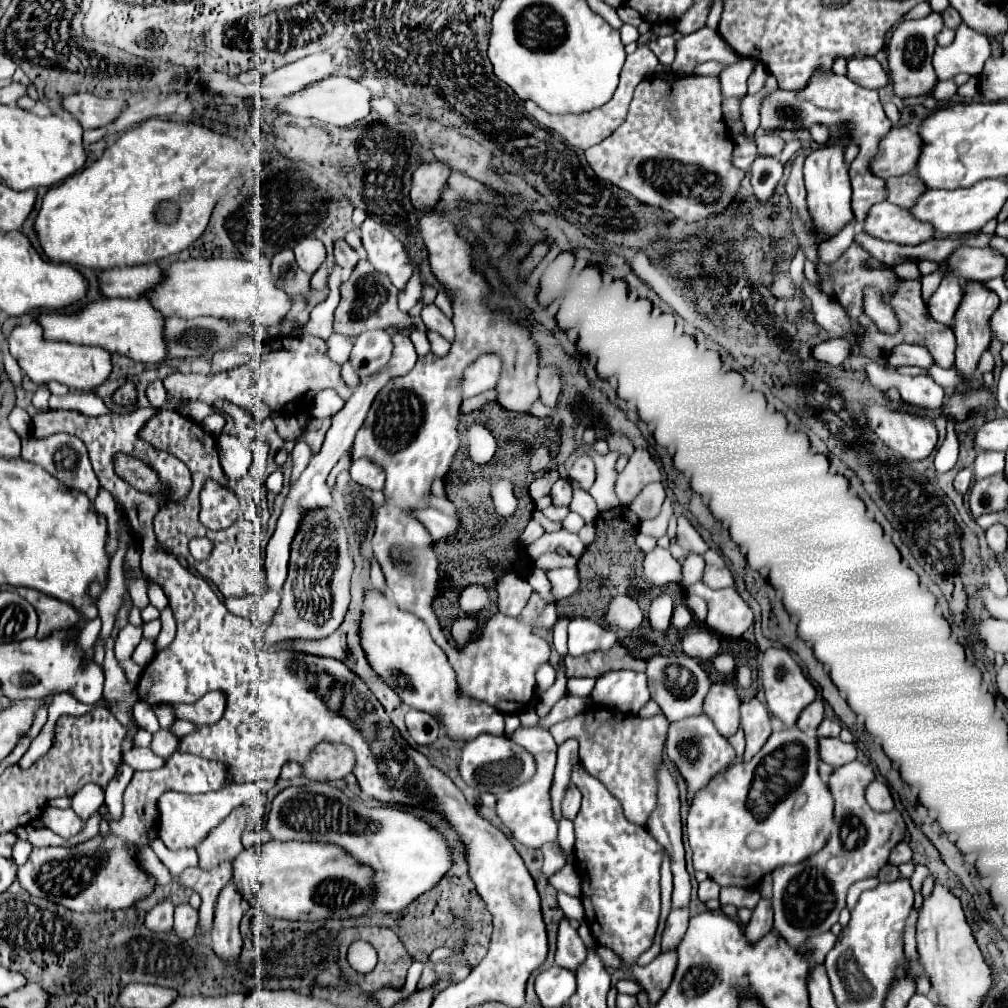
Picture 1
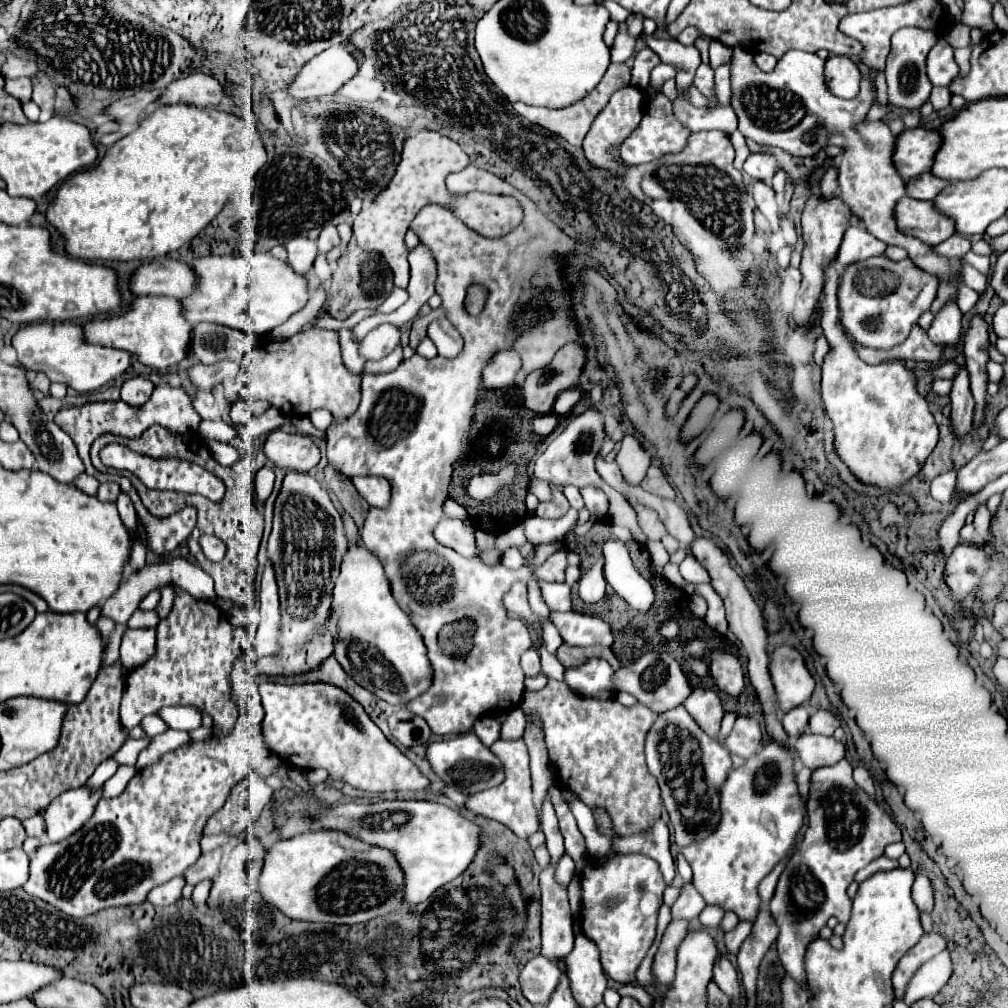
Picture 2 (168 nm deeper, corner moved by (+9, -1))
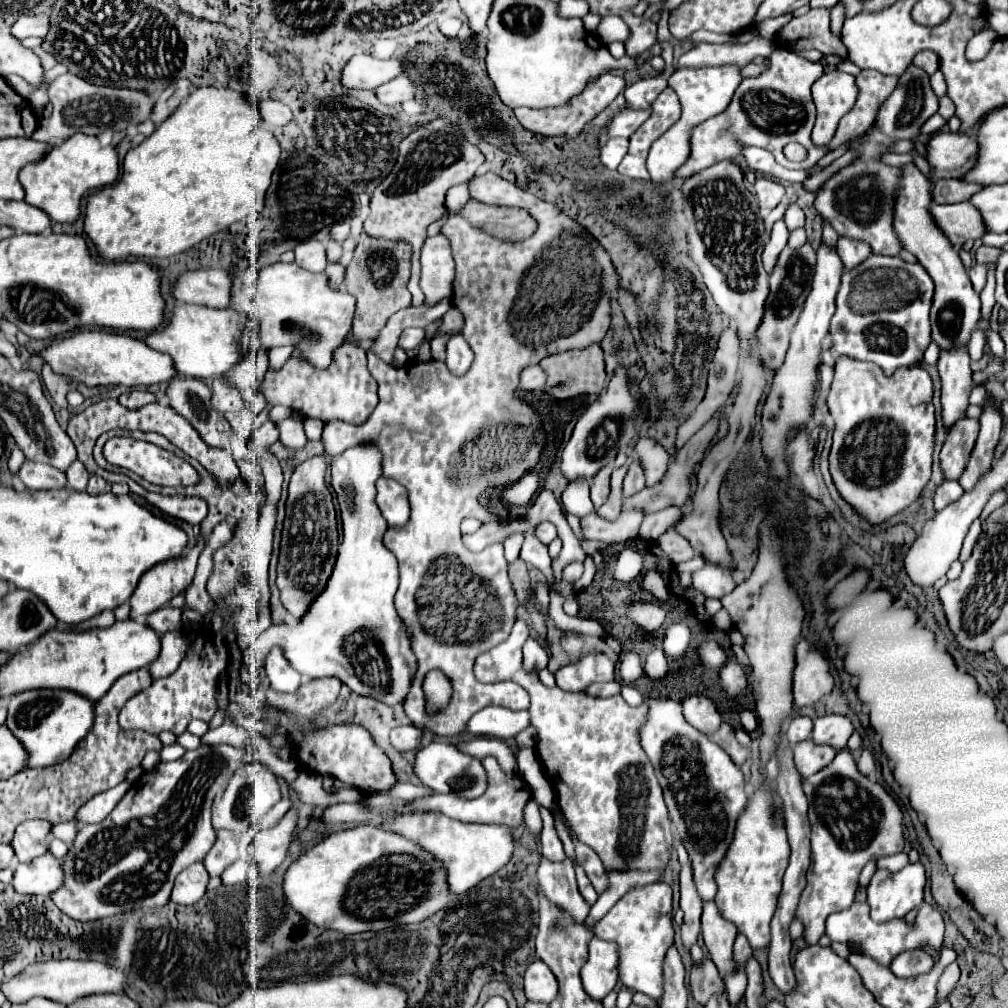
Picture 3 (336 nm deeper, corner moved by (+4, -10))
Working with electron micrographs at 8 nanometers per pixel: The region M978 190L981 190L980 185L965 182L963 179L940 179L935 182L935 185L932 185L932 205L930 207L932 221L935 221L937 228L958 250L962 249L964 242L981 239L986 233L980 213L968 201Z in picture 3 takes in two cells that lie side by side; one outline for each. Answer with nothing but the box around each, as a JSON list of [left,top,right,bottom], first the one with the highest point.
[[932,179,980,205],[930,201,986,250]]

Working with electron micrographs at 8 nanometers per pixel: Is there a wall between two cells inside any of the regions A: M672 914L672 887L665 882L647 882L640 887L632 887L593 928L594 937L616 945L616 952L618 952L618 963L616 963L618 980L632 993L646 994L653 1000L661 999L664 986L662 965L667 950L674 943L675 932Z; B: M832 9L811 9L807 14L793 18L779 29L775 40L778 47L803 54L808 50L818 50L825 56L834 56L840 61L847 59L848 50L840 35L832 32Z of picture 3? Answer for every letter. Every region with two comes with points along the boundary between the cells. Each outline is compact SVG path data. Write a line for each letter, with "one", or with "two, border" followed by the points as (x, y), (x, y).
A: one
B: one

